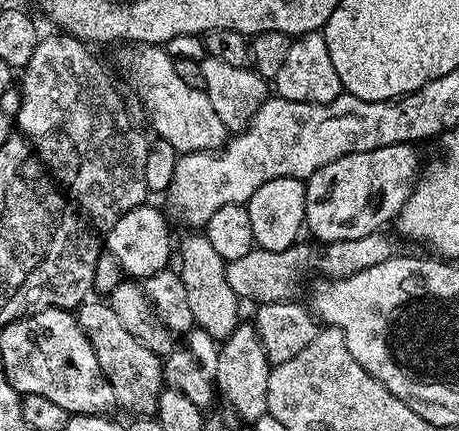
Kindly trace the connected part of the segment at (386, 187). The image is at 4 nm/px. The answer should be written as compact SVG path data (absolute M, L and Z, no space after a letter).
M397 143L396 145L384 145L377 147L371 151L361 151L360 153L348 153L344 157L340 157L336 161L332 161L328 165L324 165L320 169L316 169L316 173L312 173L309 179L305 180L306 185L306 219L305 230L311 231L316 238L319 239L319 244L325 245L335 243L336 241L356 241L360 237L368 237L369 235L377 235L383 230L385 223L393 224L398 218L400 209L404 209L404 201L408 201L408 197L414 191L414 184L420 178L420 166L418 167L418 151L417 146L409 143Z

